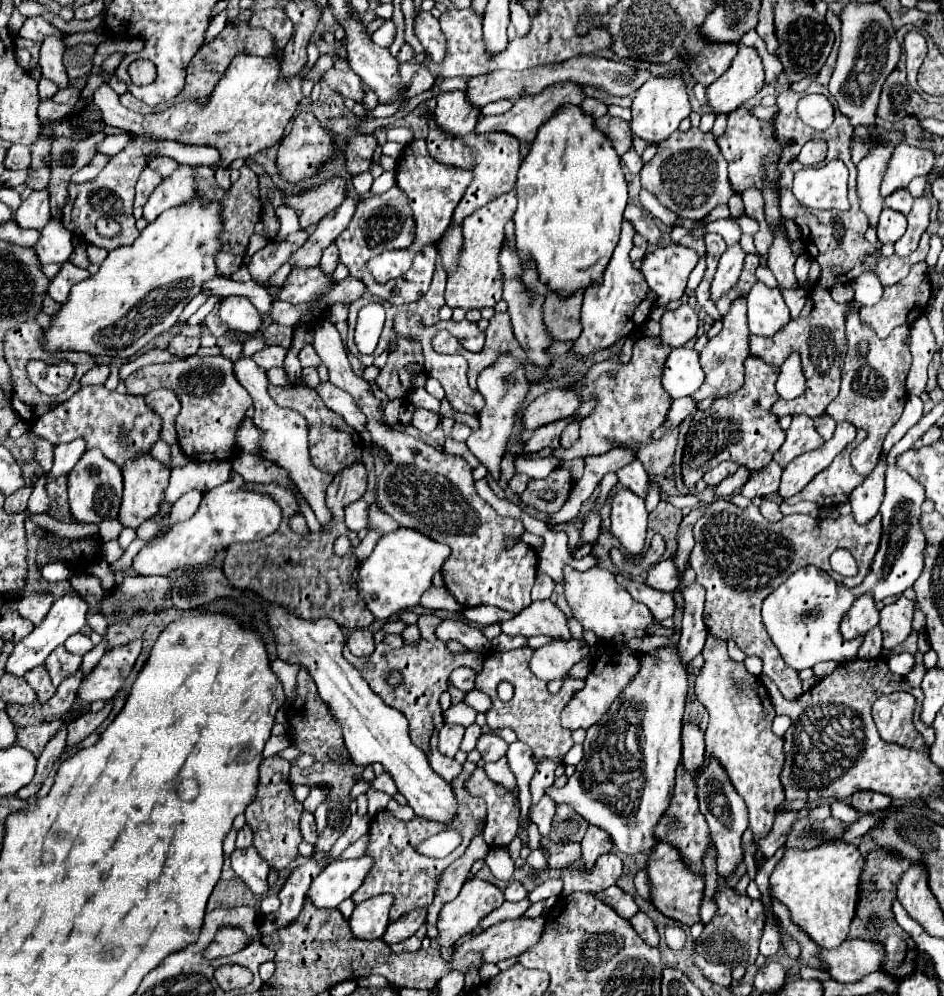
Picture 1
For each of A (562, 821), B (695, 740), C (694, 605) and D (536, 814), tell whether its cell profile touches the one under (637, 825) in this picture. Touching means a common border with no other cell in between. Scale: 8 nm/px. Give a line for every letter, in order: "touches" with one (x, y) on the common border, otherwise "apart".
A: touches (575, 811)
B: touches (681, 742)
C: touches (680, 657)
D: touches (550, 798)

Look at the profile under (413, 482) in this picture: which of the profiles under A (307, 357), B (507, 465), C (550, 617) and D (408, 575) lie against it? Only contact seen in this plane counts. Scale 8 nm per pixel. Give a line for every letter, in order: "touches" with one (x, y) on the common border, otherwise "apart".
A: touches (316, 355)
B: apart
C: touches (523, 608)
D: touches (433, 541)

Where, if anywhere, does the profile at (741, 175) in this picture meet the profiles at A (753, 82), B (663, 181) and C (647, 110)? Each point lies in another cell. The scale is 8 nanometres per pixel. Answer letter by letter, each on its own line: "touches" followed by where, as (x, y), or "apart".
A: touches (734, 109)
B: touches (727, 165)
C: apart

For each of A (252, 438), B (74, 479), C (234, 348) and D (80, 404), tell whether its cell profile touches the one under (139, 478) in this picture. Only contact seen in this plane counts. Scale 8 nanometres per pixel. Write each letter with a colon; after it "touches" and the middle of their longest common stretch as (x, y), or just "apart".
A: apart
B: touches (121, 493)
C: apart
D: touches (134, 458)

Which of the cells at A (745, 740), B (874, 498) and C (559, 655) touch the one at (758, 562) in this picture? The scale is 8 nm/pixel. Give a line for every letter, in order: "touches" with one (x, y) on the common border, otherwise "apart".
A: touches (716, 637)
B: touches (863, 523)
C: apart

